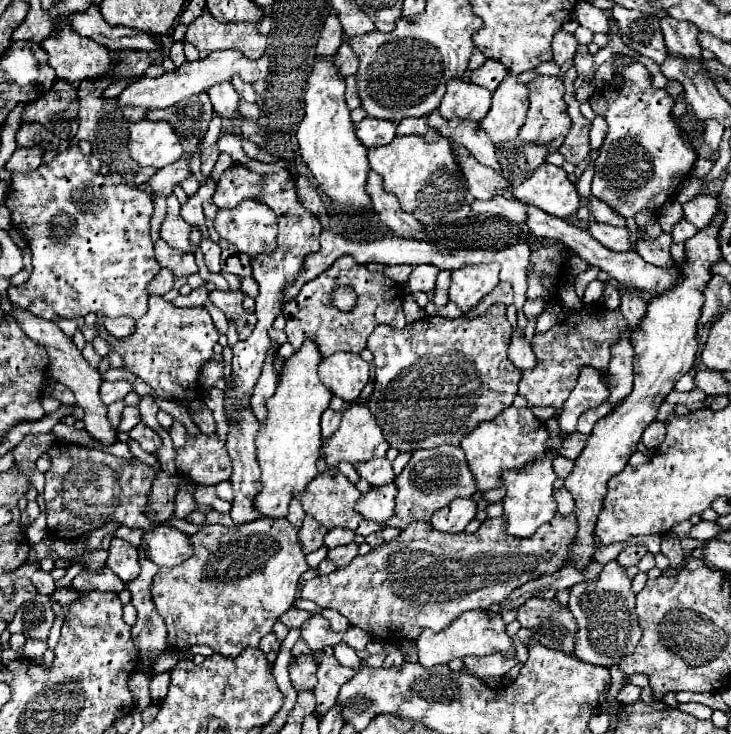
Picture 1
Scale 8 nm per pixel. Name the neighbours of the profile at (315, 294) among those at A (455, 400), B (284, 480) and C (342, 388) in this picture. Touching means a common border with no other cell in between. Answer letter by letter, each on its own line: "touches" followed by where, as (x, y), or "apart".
A: touches (383, 324)
B: touches (314, 342)
C: touches (342, 351)

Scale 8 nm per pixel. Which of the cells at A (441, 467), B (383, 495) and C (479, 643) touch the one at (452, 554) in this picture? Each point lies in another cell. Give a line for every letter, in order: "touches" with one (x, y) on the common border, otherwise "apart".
A: touches (414, 521)
B: apart
C: touches (451, 622)

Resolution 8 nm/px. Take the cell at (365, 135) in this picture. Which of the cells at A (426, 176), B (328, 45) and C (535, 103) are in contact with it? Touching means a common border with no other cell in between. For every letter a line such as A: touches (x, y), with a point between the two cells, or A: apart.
A: touches (383, 144)
B: apart
C: apart

